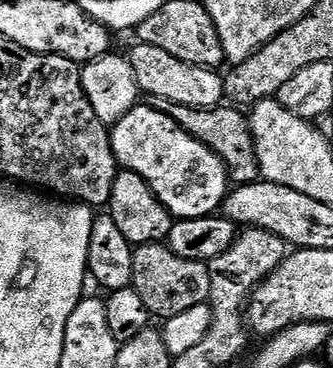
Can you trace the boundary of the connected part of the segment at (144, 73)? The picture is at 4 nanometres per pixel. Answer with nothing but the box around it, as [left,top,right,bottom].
[127,42,226,108]

